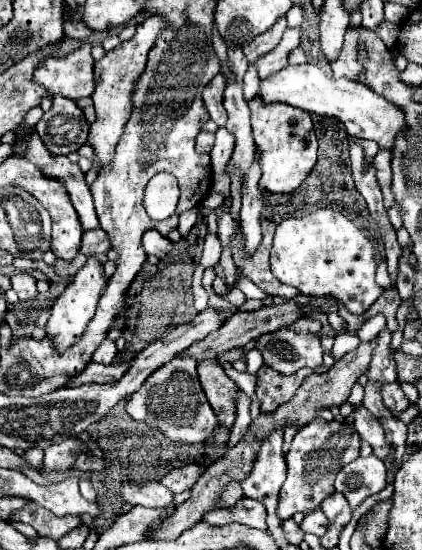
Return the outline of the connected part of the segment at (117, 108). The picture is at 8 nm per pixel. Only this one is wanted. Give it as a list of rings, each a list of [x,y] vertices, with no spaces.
[[[148,17],[144,23],[138,25],[136,35],[130,41],[122,41],[116,49],[108,51],[100,61],[94,65],[96,75],[96,89],[94,89],[94,109],[96,109],[96,121],[90,125],[90,137],[88,143],[94,147],[96,157],[100,163],[108,163],[114,155],[114,149],[118,145],[120,135],[124,133],[124,125],[128,121],[128,115],[132,113],[132,91],[136,87],[136,79],[142,75],[146,67],[146,57],[150,47],[154,45],[156,37],[164,29],[162,17]]]

